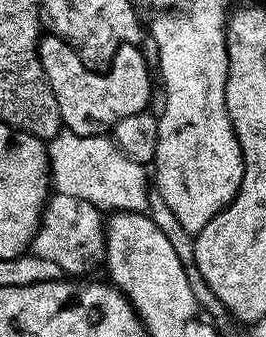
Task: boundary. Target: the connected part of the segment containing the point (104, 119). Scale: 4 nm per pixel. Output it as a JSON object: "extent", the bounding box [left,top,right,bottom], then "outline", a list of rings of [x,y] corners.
{"extent":[37,36,155,137],"outline":[[[42,36],[37,54],[43,75],[55,91],[62,126],[75,135],[95,137],[112,130],[127,115],[146,112],[155,81],[149,78],[149,65],[141,51],[136,45],[121,45],[104,71],[94,71],[82,65],[77,52],[62,37]]]}

